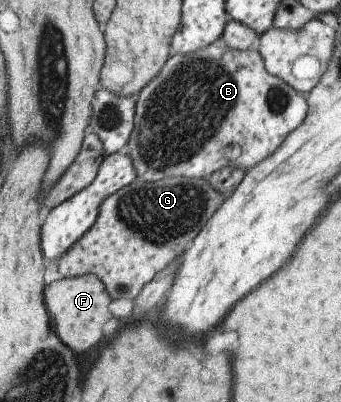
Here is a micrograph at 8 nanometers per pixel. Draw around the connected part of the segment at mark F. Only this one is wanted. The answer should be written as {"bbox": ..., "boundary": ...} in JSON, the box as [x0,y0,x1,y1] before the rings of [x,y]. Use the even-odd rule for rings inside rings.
{"bbox":[44,274,112,353],"boundary":[[[92,274],[62,278],[44,287],[44,303],[50,321],[54,321],[54,333],[74,353],[84,353],[100,341],[102,327],[112,317],[108,310],[110,300],[102,282]]]}

